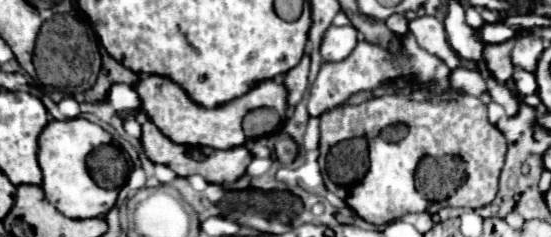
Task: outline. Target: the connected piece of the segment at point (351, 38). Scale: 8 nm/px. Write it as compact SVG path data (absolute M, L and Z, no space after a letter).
M347 24L347 26L329 26L321 40L321 56L325 62L339 62L347 58L353 48L359 42L359 32Z

